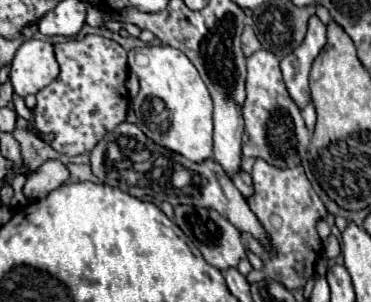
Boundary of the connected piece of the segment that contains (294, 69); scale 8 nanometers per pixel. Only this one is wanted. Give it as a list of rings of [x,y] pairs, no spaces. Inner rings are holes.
[[[312,16],[308,20],[308,32],[304,42],[292,54],[284,56],[280,62],[286,90],[300,110],[310,102],[308,74],[314,58],[324,48],[324,44],[326,44],[326,26],[318,16]]]

